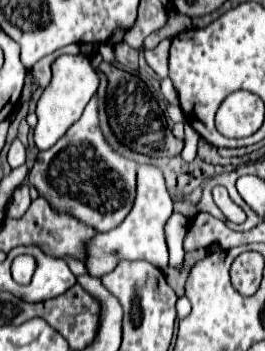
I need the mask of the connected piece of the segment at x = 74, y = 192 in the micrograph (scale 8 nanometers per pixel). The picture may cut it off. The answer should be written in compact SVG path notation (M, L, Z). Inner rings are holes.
M93 97L81 119L47 151L37 155L29 173L29 183L43 195L53 209L69 211L73 217L93 225L97 231L109 231L123 223L133 207L137 189L137 163L119 155L105 139L99 127L99 99Z

